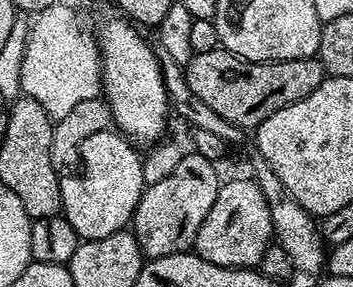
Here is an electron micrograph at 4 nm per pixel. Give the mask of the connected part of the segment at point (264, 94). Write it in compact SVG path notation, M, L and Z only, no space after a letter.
M221 48L195 54L184 69L191 92L228 123L243 128L256 128L268 120L272 112L280 112L280 108L288 108L288 104L304 100L304 96L320 88L324 77L317 57L283 62L249 62Z

